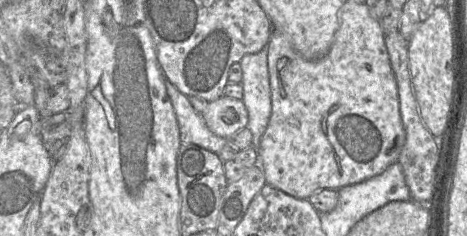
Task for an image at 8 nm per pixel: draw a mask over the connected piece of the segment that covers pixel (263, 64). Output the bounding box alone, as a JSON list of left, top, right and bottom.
[240,48,271,151]

